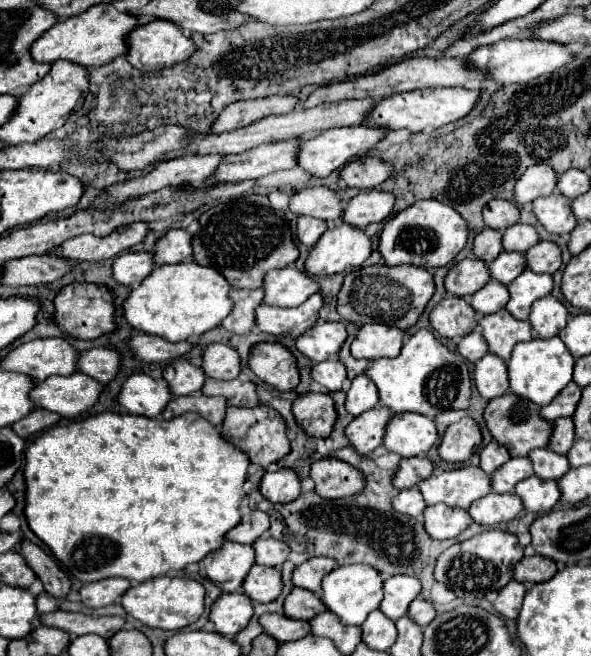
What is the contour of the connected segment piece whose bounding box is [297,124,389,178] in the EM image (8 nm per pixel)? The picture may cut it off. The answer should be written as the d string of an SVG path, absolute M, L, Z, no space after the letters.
M351 126L351 128L331 128L327 132L321 132L319 136L313 136L309 140L303 140L301 142L301 148L299 148L299 166L305 168L307 172L311 172L313 176L329 176L331 172L343 168L349 160L357 158L357 156L365 156L367 150L375 148L377 142L381 142L385 138L389 130L387 128L373 128L373 126Z

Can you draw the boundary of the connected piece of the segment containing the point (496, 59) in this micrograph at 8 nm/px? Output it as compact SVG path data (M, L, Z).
M525 38L525 40L501 40L497 44L489 44L485 48L477 48L469 56L471 64L483 70L491 72L491 78L499 84L511 84L511 82L529 82L545 74L553 74L557 68L563 68L575 60L575 54L567 50L567 46L559 42L549 40L537 40L537 38Z

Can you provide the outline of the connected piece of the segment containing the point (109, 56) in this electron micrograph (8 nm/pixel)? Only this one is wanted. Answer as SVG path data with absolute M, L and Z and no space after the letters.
M97 4L87 12L57 22L49 28L31 48L31 56L37 62L55 62L55 60L71 60L83 66L103 66L115 60L117 56L125 56L129 50L127 36L131 30L139 26L137 18L127 12L119 12L113 4Z

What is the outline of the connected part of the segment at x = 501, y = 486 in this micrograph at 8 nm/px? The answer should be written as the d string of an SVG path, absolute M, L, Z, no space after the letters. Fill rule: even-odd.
M511 458L491 474L491 488L497 494L513 492L515 484L529 478L531 474L533 474L533 468L527 458Z

